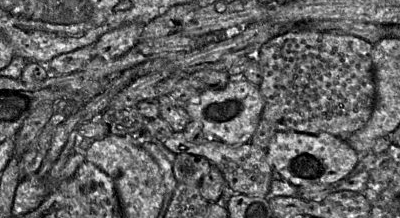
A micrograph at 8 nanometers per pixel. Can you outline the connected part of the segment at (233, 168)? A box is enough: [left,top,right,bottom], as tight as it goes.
[163,132,273,198]

